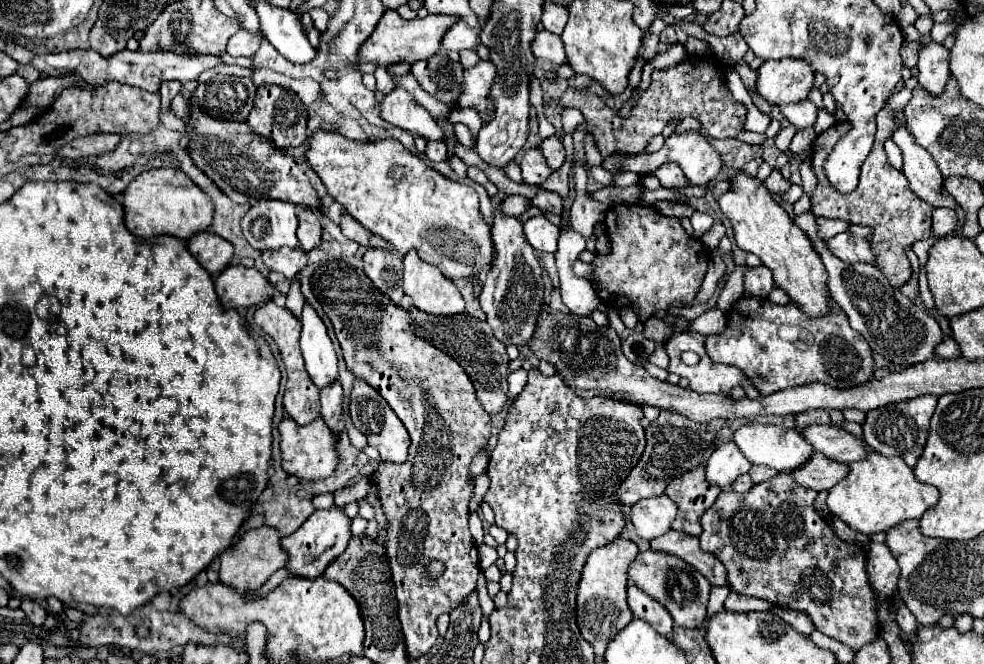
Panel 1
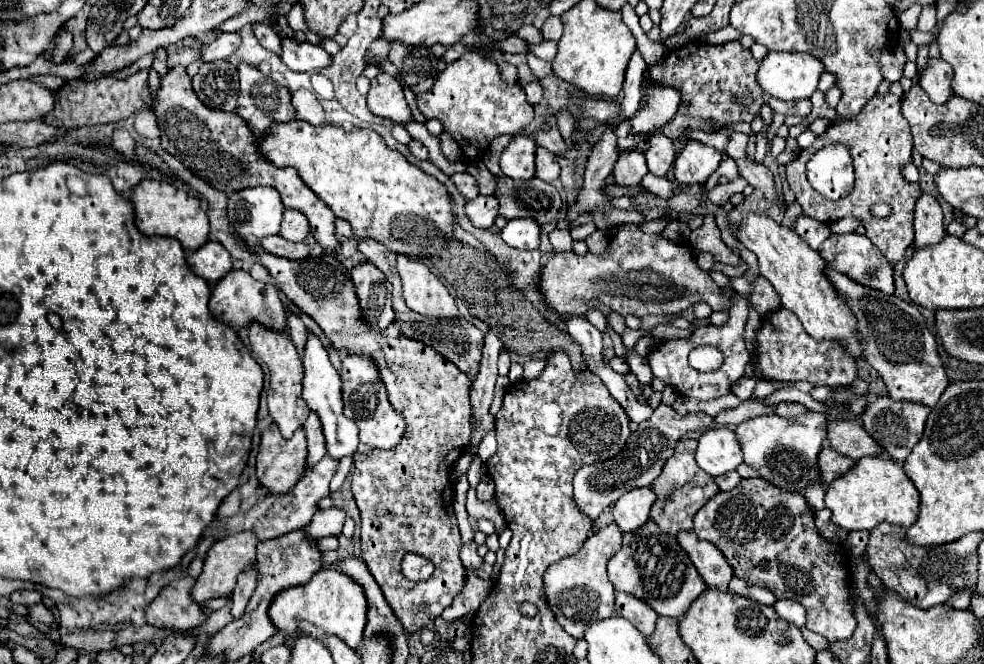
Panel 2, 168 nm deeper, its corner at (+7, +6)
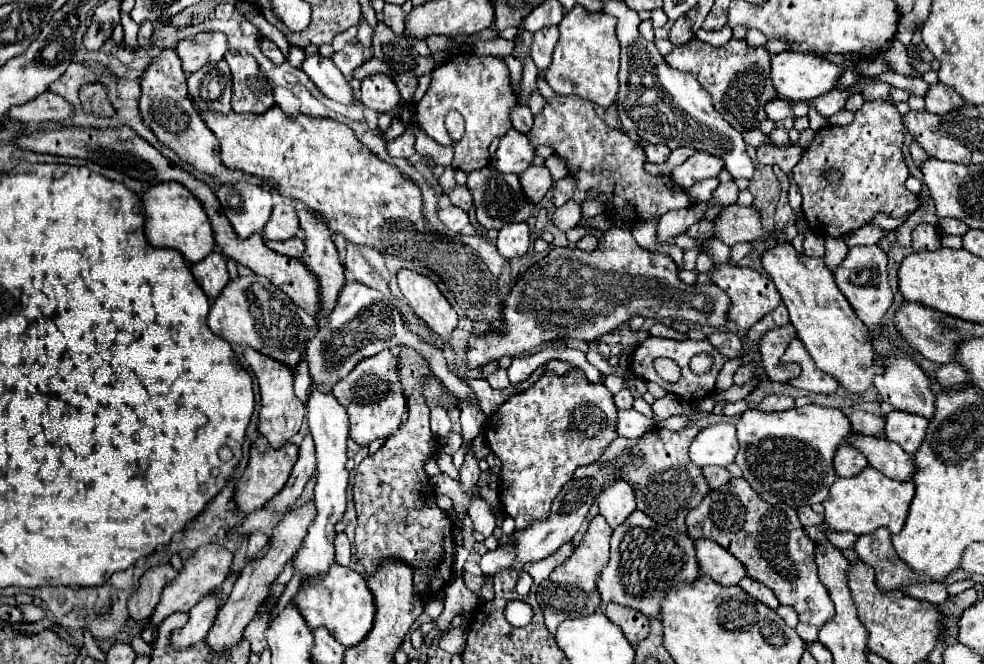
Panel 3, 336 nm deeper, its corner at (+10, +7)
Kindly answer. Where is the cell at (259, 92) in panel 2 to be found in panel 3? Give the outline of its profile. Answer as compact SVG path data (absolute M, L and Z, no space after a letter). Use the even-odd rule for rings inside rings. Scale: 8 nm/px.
M225 54L233 76L231 106L239 114L261 114L275 106L273 88L259 70L259 64L249 54Z

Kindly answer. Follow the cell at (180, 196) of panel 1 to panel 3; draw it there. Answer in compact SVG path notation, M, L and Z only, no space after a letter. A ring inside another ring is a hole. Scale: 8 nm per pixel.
M163 182L147 190L145 194L145 236L151 246L173 248L185 256L189 264L201 262L215 250L213 230L201 202L181 184Z

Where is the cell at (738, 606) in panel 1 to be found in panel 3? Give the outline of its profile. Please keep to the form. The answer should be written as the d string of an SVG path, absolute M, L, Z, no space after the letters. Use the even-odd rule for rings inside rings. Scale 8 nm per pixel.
M745 578L745 580L741 580L739 586L741 586L749 596L757 598L759 602L763 602L765 606L769 606L769 608L773 608L773 610L779 608L779 602L777 602L775 594L773 594L765 584L761 584L761 582L753 580L753 578Z

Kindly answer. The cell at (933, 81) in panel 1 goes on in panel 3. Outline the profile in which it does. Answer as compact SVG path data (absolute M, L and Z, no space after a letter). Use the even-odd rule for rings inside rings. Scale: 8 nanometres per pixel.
M939 82L939 84L931 86L931 90L929 90L927 98L925 98L925 104L927 104L927 112L943 116L943 114L947 114L951 110L961 108L965 104L965 100L953 88Z

